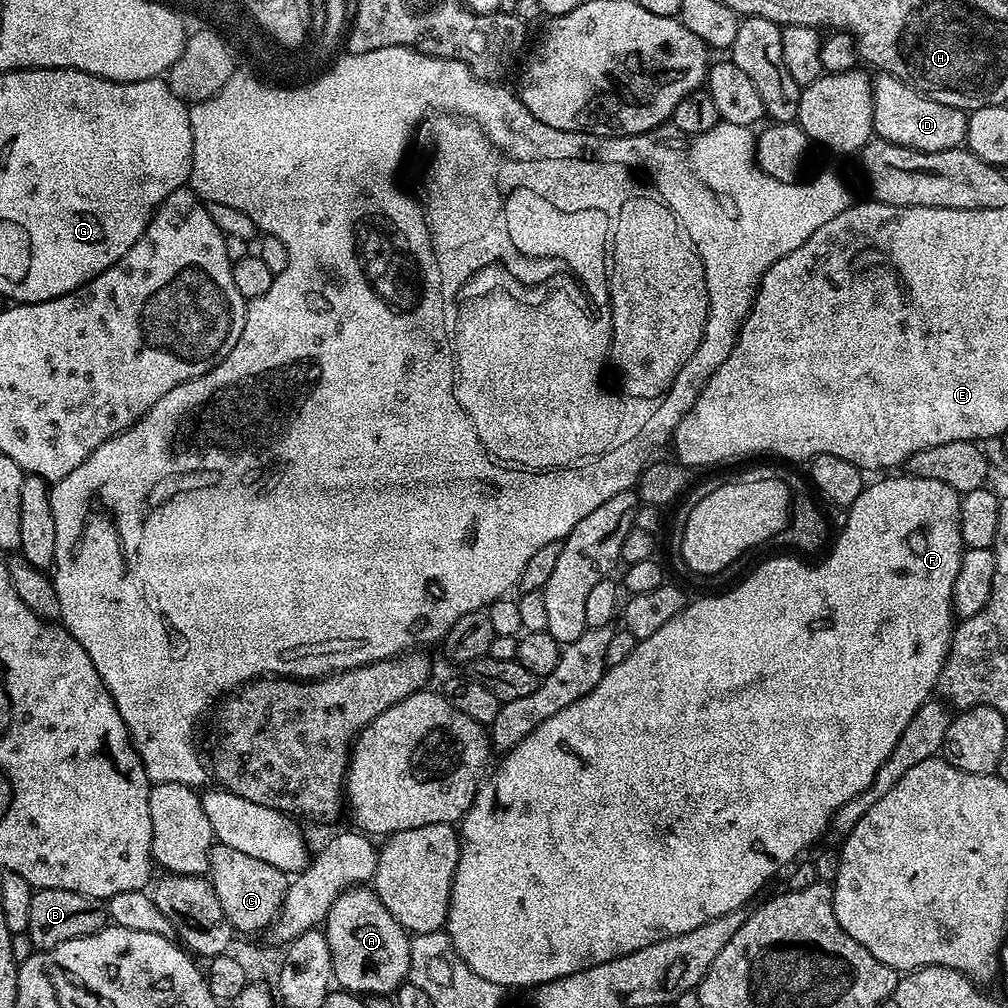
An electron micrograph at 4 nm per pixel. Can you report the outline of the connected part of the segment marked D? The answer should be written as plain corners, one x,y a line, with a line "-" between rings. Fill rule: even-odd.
880,74
877,77
872,80
872,131
879,139
919,152
941,152
965,143
968,135
965,109
934,102
893,76

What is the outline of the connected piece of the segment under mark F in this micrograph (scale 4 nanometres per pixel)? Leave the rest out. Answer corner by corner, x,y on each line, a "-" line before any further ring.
900,474
885,475
888,476
885,480
876,480
873,484
871,481
862,490
862,494
858,494
858,498
847,509
848,521
845,522
844,529
841,530
840,537
836,540
836,545
832,549
830,549
831,547
827,549
827,552
829,551
828,557
821,564
803,564
802,561
795,560
795,558
800,558
792,554
776,556
773,560
758,565
737,588
732,588
729,592
720,592
717,596
704,596
701,600
696,601
693,599
685,605
682,611
674,614
674,618
670,618
670,622
666,622
666,626
661,626
656,633
650,634
650,638
639,641
635,650
630,654
630,658
626,658
626,662
618,662
618,666
608,668
603,678
598,682
598,686
594,686
594,690
590,690
590,694
586,694
582,698
578,698
578,702
558,710
558,714
546,718
546,722
539,724
522,742
518,742
518,746
514,746
509,752
505,752
499,757
500,765
496,769
493,767
481,779
470,810
458,824
458,831
461,835
460,857
452,883
446,925
446,931
452,940
454,950
460,955
462,962
466,962
466,966
470,966
470,970
474,974
478,974
478,978
486,978
486,982
494,982
505,990
511,990
511,988
531,990
551,980
557,980
575,972
584,972
602,962
617,960
620,956
630,954
634,950
642,950
654,942
662,942
666,938
674,938
686,934
690,930
698,930
698,926
702,926
714,918
722,918
722,914
741,911
747,900
754,899
763,890
767,880
774,879
780,871
783,873
789,866
795,865
803,857
800,855
824,831
826,833
829,831
832,819
835,818
839,808
846,806
846,802
850,802
855,796
862,794
872,785
882,762
886,762
886,758
890,758
894,746
898,746
898,742
902,738
902,730
906,730
906,726
910,726
910,718
914,718
917,710
937,691
940,683
940,671
944,669
944,658
948,655
948,648
952,645
954,578
958,578
958,570
962,566
962,558
966,551
966,545
962,538
962,526
960,525
961,493
954,491
950,486
946,486
946,482
934,482
934,478
918,478
911,474
896,475

